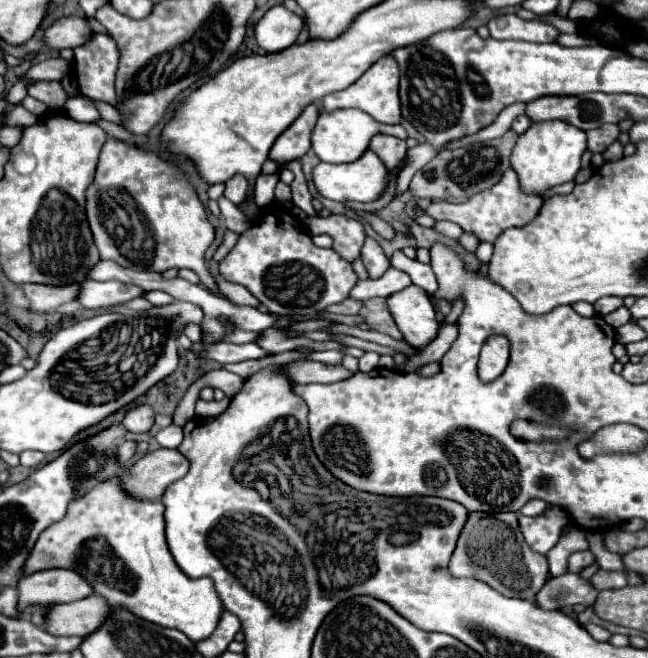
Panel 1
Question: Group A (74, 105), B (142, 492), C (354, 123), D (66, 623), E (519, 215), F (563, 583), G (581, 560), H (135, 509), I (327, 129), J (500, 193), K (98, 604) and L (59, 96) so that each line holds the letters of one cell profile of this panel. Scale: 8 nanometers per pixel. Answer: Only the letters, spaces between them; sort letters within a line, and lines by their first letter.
A
B
C I
D K
E J
F
G
H
L

